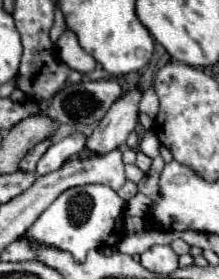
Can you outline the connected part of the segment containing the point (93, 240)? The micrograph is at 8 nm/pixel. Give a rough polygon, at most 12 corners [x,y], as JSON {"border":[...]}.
{"border":[[106,185],[64,191],[24,233],[84,263],[116,245],[126,201]]}

